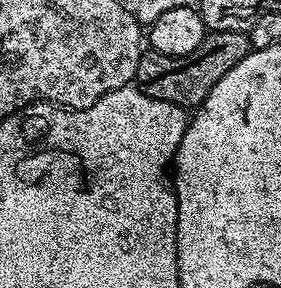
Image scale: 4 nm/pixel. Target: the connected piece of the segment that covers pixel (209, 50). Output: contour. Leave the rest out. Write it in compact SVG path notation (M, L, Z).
M209 31L198 50L190 54L171 56L145 51L136 67L134 84L150 98L176 104L185 110L195 110L200 107L206 94L210 94L218 78L222 78L226 70L234 70L234 66L238 66L238 62L242 62L242 58L246 58L249 51L250 45L245 33Z

